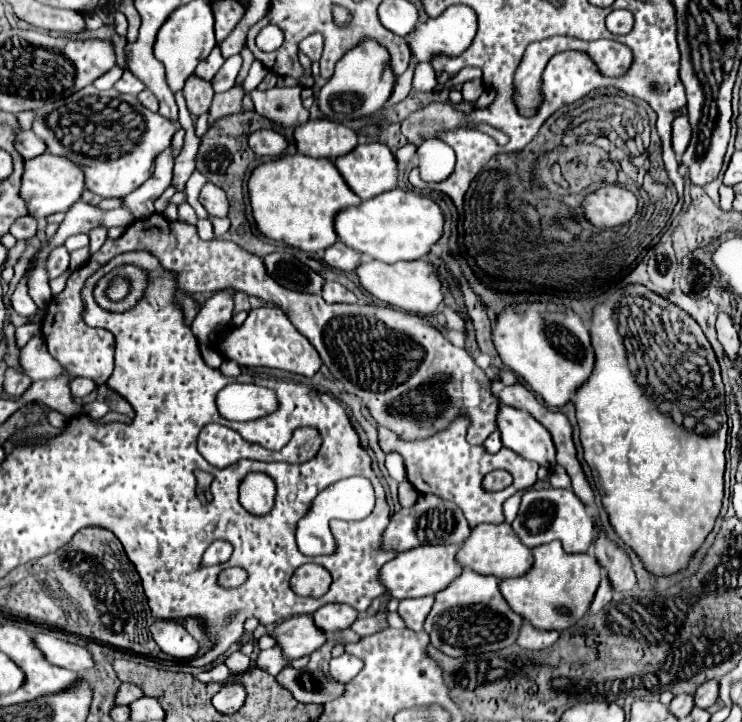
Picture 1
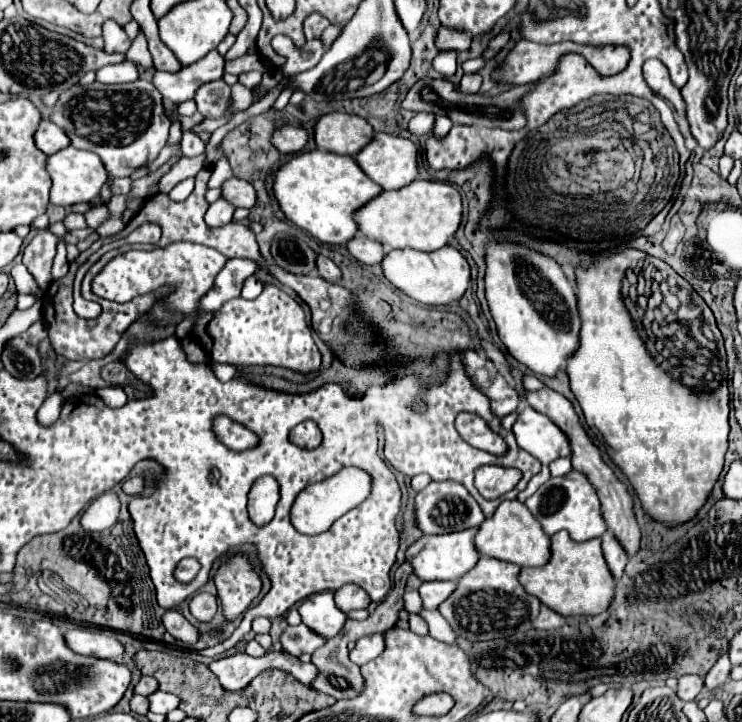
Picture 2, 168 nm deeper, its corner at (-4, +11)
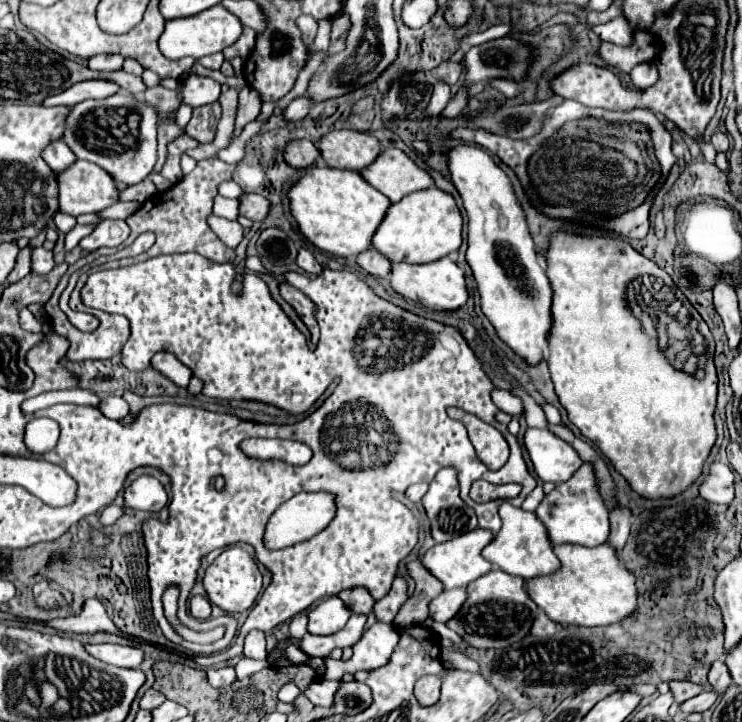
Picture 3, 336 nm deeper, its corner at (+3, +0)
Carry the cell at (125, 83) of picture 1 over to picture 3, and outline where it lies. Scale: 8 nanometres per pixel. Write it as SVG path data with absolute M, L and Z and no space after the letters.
M85 80L79 82L75 86L71 86L69 90L57 94L57 96L49 96L43 102L44 106L73 106L77 102L83 102L87 98L107 98L113 96L119 90L119 86L111 80Z

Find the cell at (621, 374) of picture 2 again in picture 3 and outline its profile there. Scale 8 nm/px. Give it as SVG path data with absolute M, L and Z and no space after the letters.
M596 231L591 235L584 234L555 234L551 238L551 248L547 252L547 276L551 280L551 288L553 288L553 336L549 338L549 370L551 370L551 380L555 384L555 392L563 404L563 408L569 414L569 420L579 428L579 432L589 438L613 464L613 468L629 482L629 486L643 498L673 498L683 494L685 490L689 490L689 486L703 474L703 464L711 454L711 448L715 446L717 440L717 430L715 430L715 420L713 420L713 412L715 412L715 402L717 402L717 372L713 366L713 350L715 350L715 342L713 338L709 340L709 364L705 366L705 380L693 380L693 376L685 376L685 372L673 372L673 368L669 368L669 364L665 364L665 356L661 356L661 352L657 352L657 348L653 348L653 344L649 344L649 338L645 338L645 332L641 332L641 326L637 324L637 320L633 320L633 316L629 316L629 308L625 308L625 284L629 280L633 280L633 276L641 276L641 274L651 274L661 278L668 286L673 286L674 282L671 277L661 268L657 268L651 260L647 260L645 256L641 256L637 250L633 250L629 246L629 242L625 242L623 237L614 234L600 234Z

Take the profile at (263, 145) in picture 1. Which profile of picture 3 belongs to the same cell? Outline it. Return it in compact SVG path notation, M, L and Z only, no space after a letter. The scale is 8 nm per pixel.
M293 140L283 150L285 162L289 166L293 166L293 168L309 168L309 166L313 166L317 156L319 156L319 150L309 140Z

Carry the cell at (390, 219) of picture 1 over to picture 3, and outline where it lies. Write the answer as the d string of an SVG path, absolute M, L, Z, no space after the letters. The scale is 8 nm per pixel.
M431 186L407 194L389 206L383 222L373 234L373 248L387 256L391 262L419 260L419 264L427 264L447 256L461 246L461 226L461 212L457 210L453 196Z

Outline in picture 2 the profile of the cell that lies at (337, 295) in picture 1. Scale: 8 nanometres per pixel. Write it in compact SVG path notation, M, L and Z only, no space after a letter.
M318 255L316 267L318 267L318 275L322 279L326 279L326 281L340 281L340 277L342 277L340 269L328 257L324 257L324 255Z

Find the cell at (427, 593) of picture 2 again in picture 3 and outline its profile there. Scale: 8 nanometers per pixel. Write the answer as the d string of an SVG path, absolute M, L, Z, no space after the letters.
M453 588L449 592L441 592L429 604L429 616L437 622L447 622L457 614L457 608L465 602L465 588Z

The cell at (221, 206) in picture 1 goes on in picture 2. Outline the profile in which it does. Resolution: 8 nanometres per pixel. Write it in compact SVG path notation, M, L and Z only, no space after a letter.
M232 177L222 185L222 197L234 203L236 207L246 207L246 209L252 209L258 203L254 187L248 181L242 181L236 177Z

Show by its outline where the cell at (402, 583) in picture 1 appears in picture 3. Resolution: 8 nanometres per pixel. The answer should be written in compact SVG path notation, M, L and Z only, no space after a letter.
M475 528L473 532L467 532L463 536L457 536L449 542L443 542L443 544L435 544L433 548L429 548L421 562L423 566L443 584L443 590L451 590L451 588L461 588L461 586L467 586L469 582L473 582L475 578L491 572L491 564L485 562L485 558L481 556L481 550L491 542L493 538L493 532L489 530L483 530L483 528Z

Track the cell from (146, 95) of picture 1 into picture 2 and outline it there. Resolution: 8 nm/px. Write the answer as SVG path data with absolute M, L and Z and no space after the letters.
M214 49L200 61L192 65L184 65L178 73L154 73L154 85L162 93L166 103L182 103L194 97L196 89L204 83L218 81L224 75L224 59L220 59L220 53Z

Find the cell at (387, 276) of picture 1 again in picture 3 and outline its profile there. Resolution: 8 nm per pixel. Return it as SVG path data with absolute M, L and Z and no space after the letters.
M441 258L437 262L429 264L407 264L399 262L393 264L391 268L391 288L401 294L407 300L415 300L431 310L443 312L443 310L457 310L465 306L469 294L467 294L467 284L465 284L465 274L463 270L451 262L449 258Z

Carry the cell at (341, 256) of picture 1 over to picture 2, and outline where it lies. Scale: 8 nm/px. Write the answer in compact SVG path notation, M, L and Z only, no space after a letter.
M358 233L358 235L348 243L348 251L350 251L358 261L362 261L362 263L366 263L366 265L378 265L378 263L384 259L384 255L386 255L384 247L382 247L378 241L372 241L372 239L364 237L362 233Z

